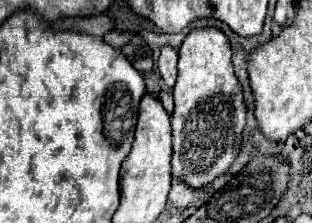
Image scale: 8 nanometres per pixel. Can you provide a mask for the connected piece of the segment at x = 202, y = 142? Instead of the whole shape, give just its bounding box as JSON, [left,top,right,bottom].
[172,28,246,190]

